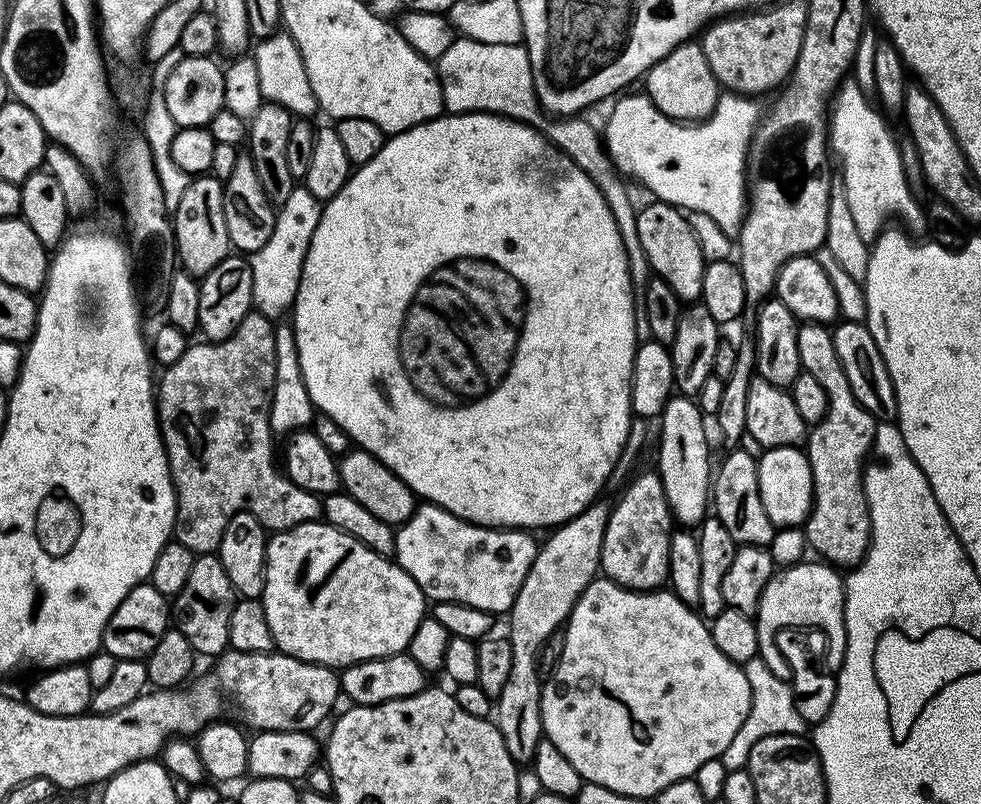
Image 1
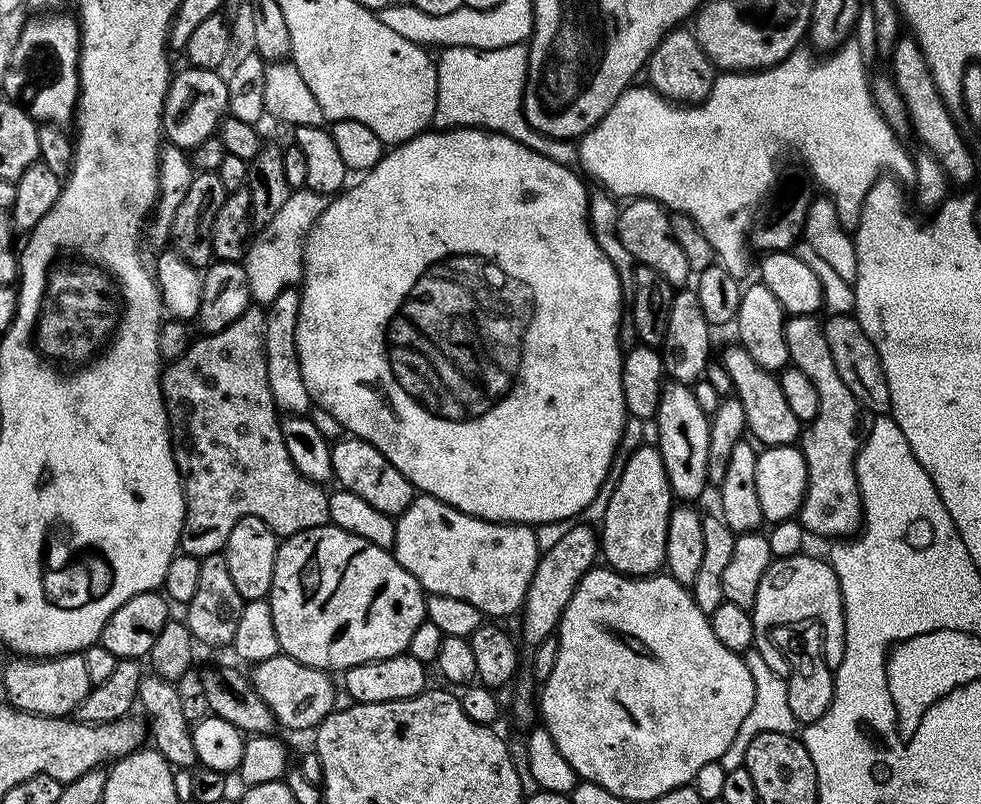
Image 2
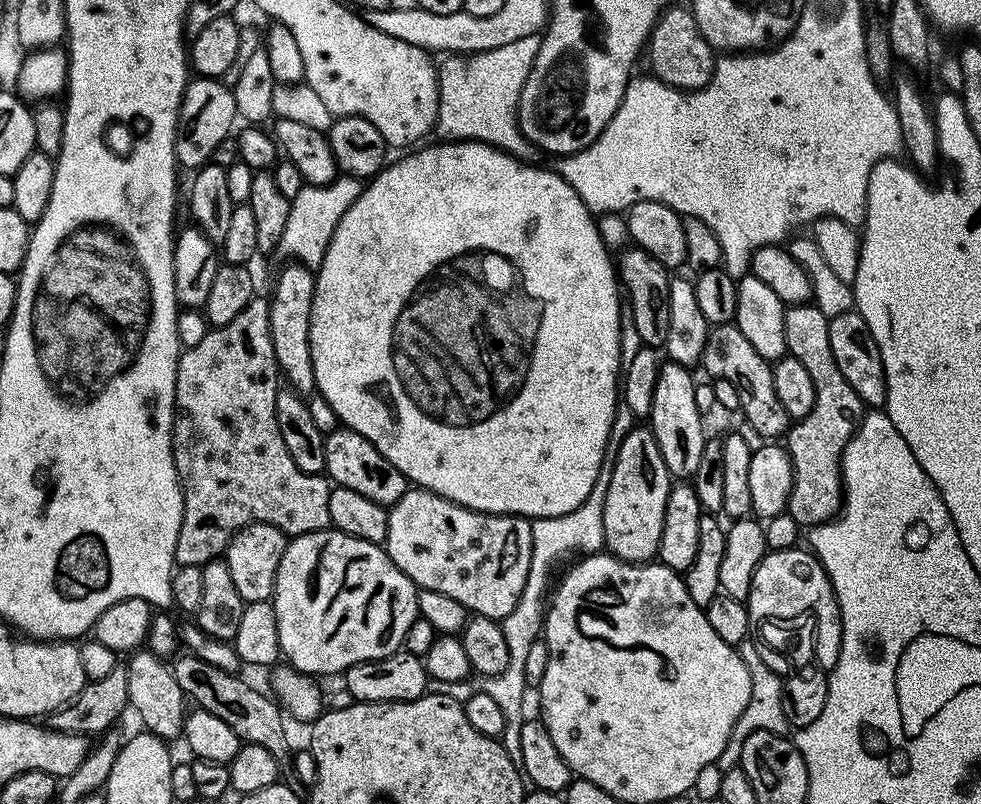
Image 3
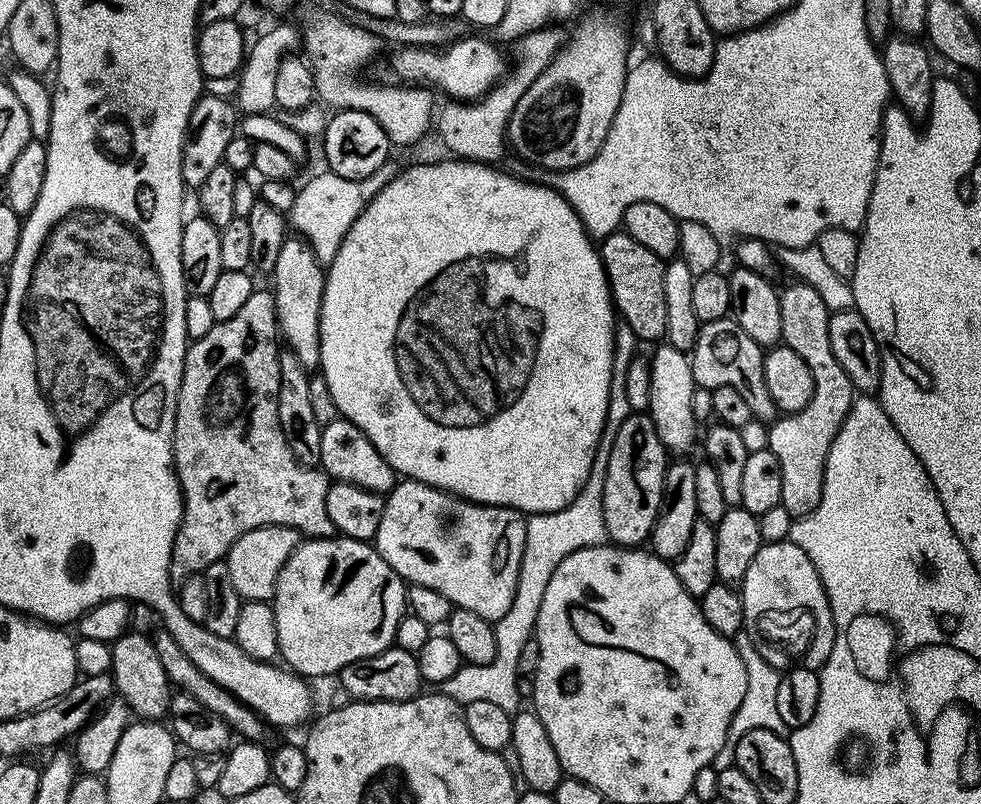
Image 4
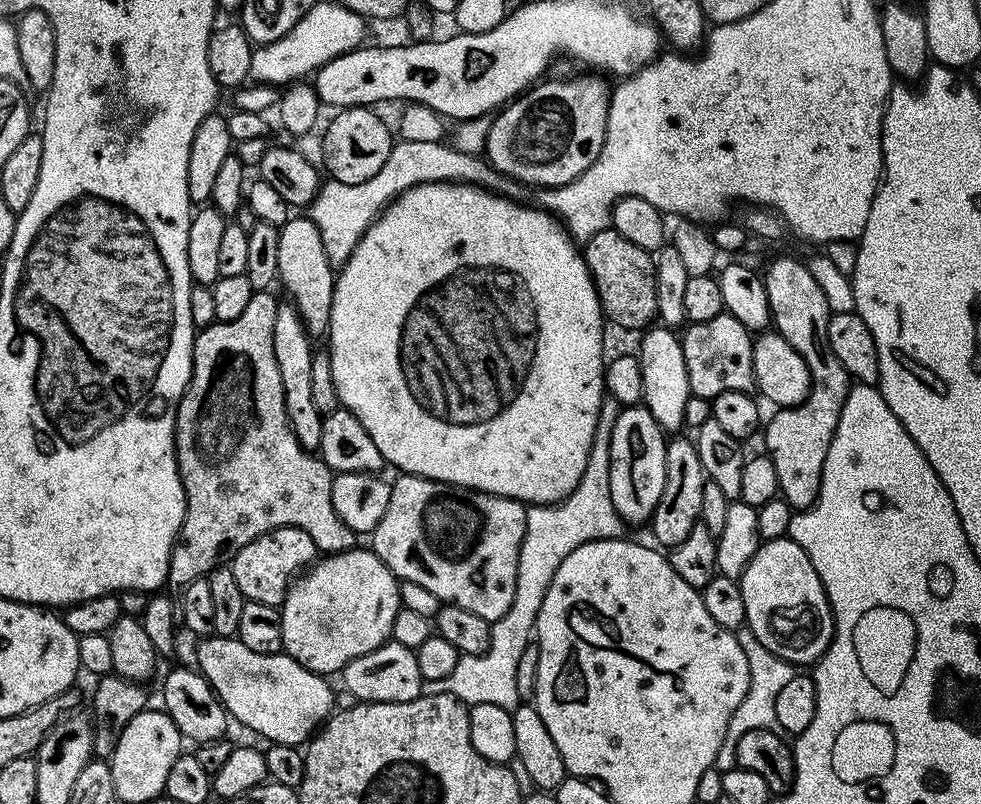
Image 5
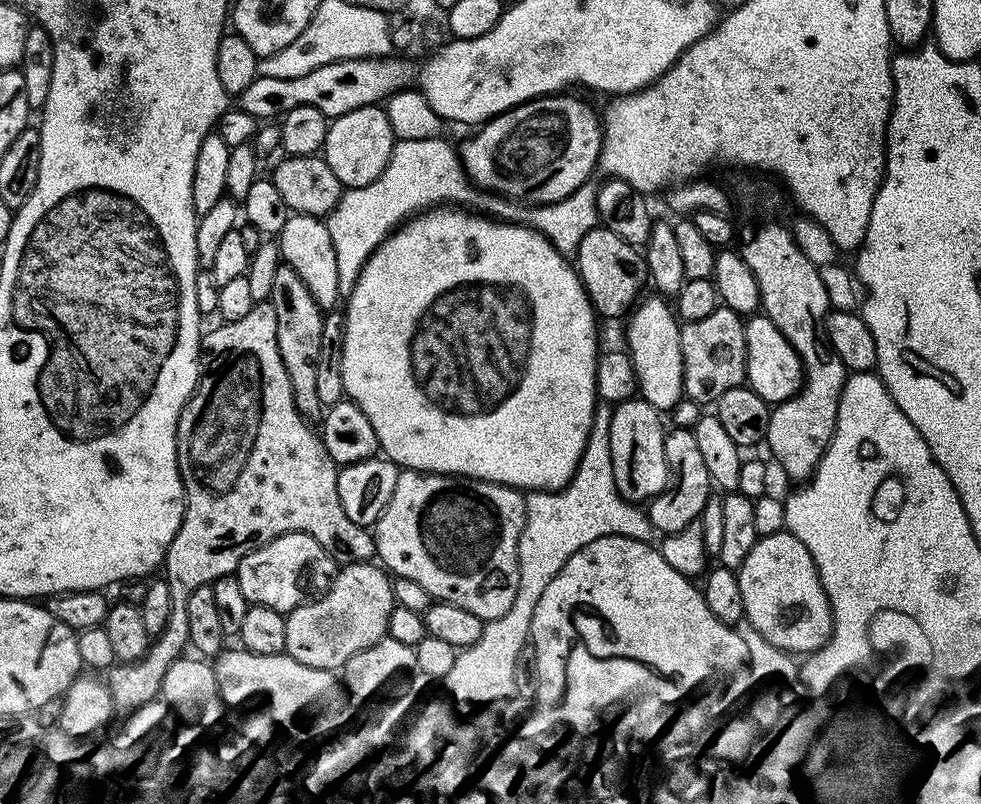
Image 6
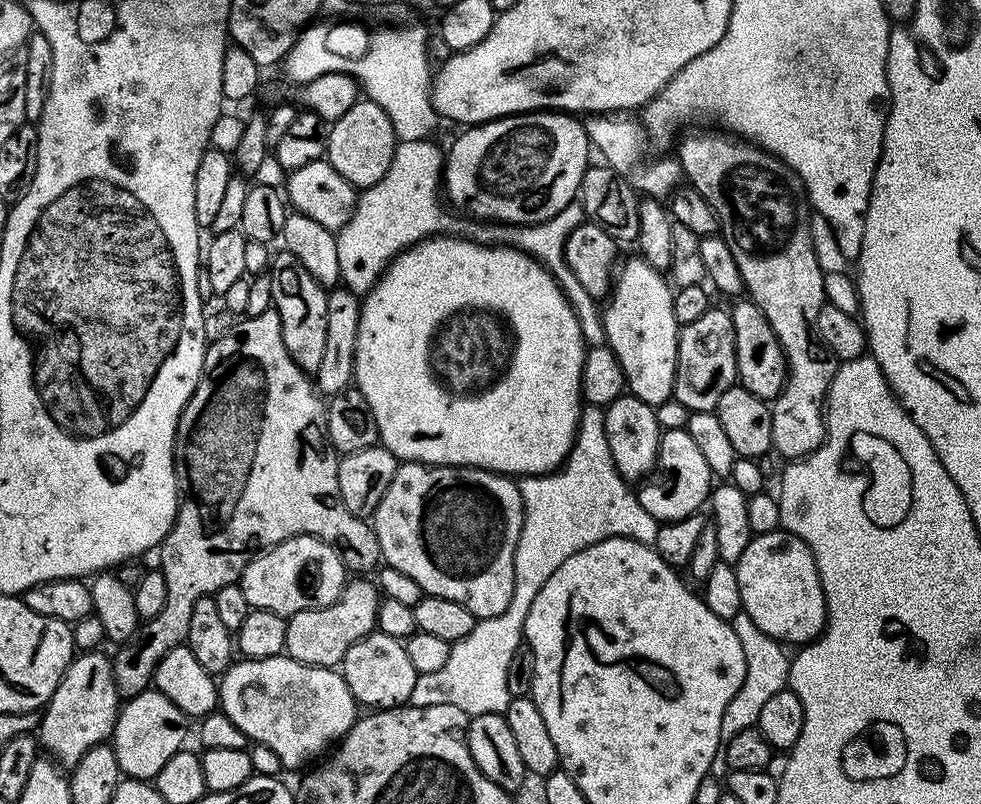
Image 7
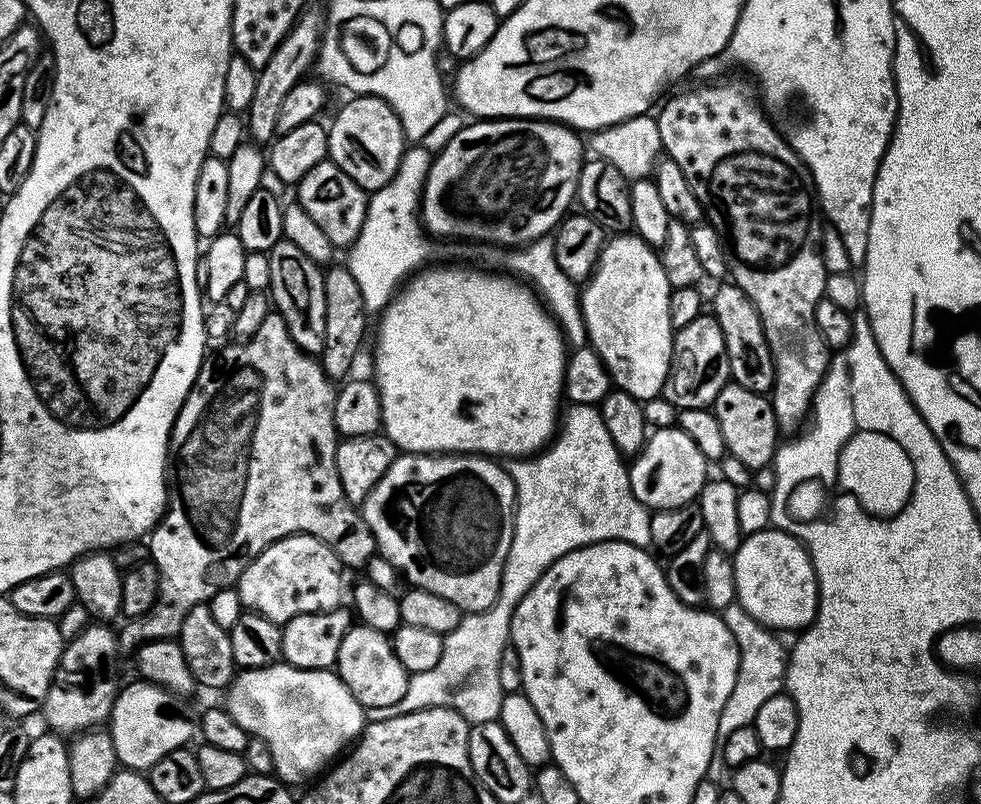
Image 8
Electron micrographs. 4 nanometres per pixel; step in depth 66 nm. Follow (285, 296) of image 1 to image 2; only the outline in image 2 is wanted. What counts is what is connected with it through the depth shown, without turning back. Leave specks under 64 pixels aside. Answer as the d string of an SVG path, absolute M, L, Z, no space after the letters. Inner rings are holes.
M306 186L292 190L285 206L274 221L276 233L269 240L262 241L257 248L249 250L248 260L246 259L249 290L251 299L257 305L270 305L282 294L282 290L301 283L302 269L306 264L306 253L310 248L310 237L319 225L320 216L325 207L325 197L319 196L316 192L311 192Z

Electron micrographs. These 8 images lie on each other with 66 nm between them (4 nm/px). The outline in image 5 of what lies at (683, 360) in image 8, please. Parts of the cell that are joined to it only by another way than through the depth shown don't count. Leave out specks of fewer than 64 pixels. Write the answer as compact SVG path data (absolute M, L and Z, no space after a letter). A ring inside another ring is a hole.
M720 312L718 318L688 324L680 341L685 355L686 376L691 395L711 401L723 392L751 393L756 386L754 358L752 357L753 333L729 312Z

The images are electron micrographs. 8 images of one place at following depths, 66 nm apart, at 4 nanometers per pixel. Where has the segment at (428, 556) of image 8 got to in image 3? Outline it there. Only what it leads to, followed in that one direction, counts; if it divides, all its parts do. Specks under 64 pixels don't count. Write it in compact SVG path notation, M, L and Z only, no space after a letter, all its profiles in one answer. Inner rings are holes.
M409 487L398 502L388 508L388 538L386 541L386 551L388 556L416 585L417 589L438 590L438 594L446 594L454 598L454 602L462 602L462 606L467 608L469 613L484 615L486 618L502 622L514 606L518 606L518 598L522 594L522 586L526 586L526 574L530 574L530 554L532 553L532 520L523 516L495 516L489 512L475 512L469 508L464 508L452 500L442 498L438 494L426 491L425 488Z

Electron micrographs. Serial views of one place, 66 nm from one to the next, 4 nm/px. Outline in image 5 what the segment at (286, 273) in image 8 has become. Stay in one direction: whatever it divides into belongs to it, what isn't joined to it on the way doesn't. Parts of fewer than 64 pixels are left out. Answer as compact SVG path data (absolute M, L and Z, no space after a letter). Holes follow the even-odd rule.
M291 302L278 303L278 314L274 318L274 358L278 358L278 374L282 374L282 394L286 402L286 418L307 452L315 453L322 442L324 416L314 406L311 381L311 362L314 353L313 337L309 336L296 305Z

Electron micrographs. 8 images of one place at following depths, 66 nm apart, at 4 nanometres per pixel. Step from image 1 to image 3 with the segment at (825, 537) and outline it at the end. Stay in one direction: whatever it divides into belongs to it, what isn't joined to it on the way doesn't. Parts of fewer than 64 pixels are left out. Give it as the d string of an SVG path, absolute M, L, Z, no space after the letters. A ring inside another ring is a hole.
M812 302L793 304L784 310L787 355L798 358L798 362L806 366L816 391L814 410L810 410L806 418L795 421L786 433L786 447L792 460L792 489L786 515L794 518L794 522L804 530L824 524L840 511L844 499L840 459L844 457L844 448L866 411L858 394L854 394L854 386L842 378L842 370L838 370L838 362L834 362L828 321Z

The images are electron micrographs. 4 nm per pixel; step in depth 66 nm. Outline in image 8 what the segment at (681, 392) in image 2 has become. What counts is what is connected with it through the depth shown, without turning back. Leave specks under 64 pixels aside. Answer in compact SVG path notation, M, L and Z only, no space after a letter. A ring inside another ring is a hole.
M616 234L605 243L592 275L579 293L580 312L587 332L587 343L604 359L613 385L641 402L652 400L665 391L668 371L672 365L672 337L670 298L672 284L668 281L664 261L657 249L635 234Z

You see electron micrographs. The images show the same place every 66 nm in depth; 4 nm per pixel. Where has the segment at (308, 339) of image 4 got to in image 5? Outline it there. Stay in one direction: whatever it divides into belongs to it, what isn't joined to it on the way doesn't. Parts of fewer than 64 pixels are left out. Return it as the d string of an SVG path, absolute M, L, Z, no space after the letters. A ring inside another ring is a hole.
M307 215L290 218L279 225L277 277L288 291L287 299L296 305L298 314L306 326L309 336L327 333L330 322L330 310L334 302L337 273L332 272L328 261L328 248L324 245L321 225L316 224Z

